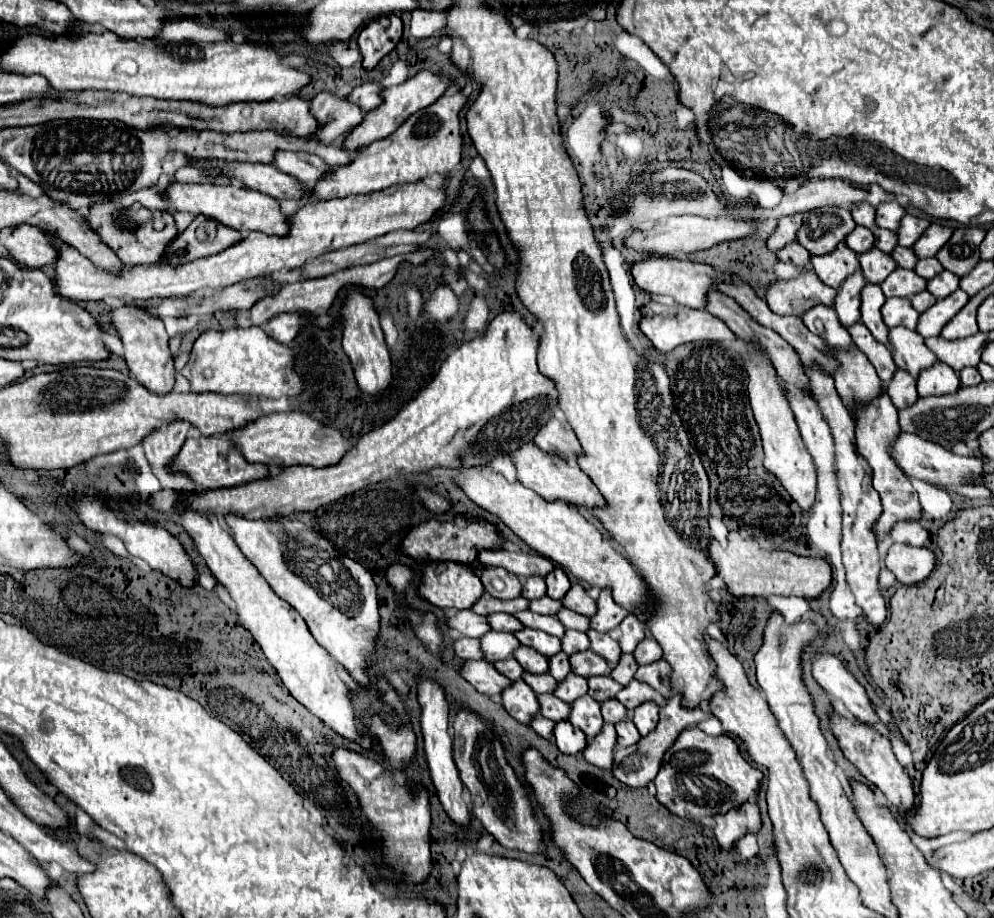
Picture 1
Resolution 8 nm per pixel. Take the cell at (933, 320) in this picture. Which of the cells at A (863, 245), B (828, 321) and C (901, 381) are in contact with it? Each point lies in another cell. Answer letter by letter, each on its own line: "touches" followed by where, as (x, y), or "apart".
A: apart
B: apart
C: apart

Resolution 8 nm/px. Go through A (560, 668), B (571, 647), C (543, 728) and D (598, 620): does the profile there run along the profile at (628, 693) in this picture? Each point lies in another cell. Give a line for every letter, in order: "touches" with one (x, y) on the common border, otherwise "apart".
A: apart
B: apart
C: apart
D: apart

